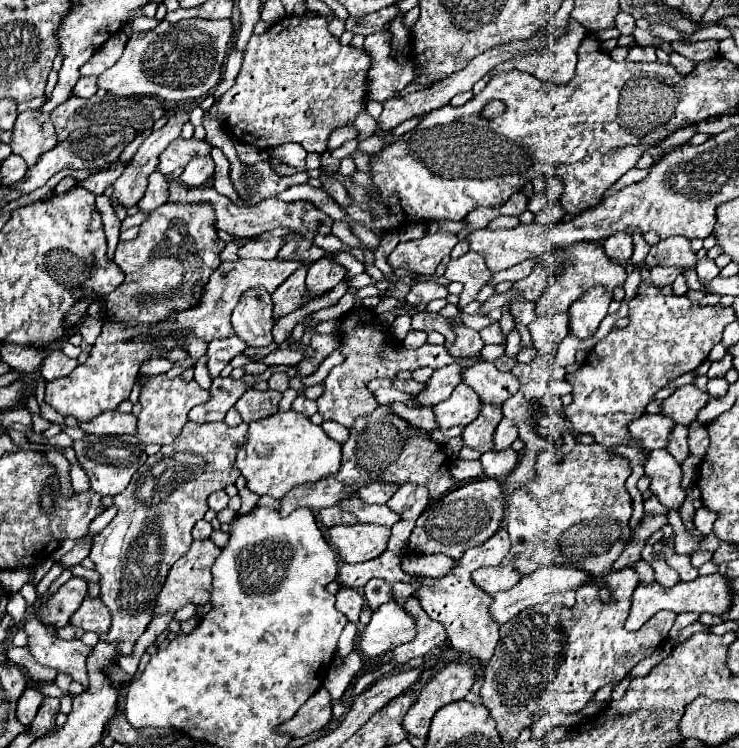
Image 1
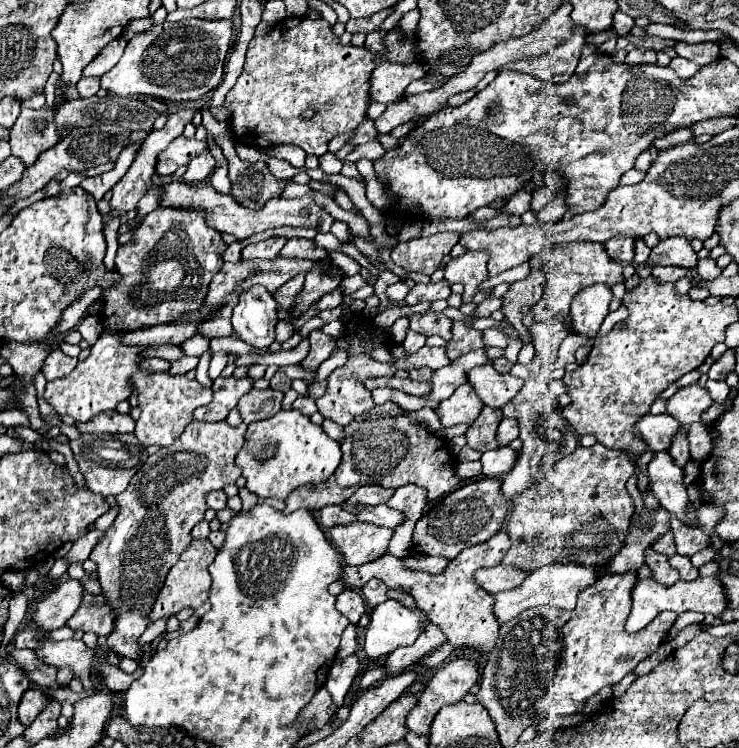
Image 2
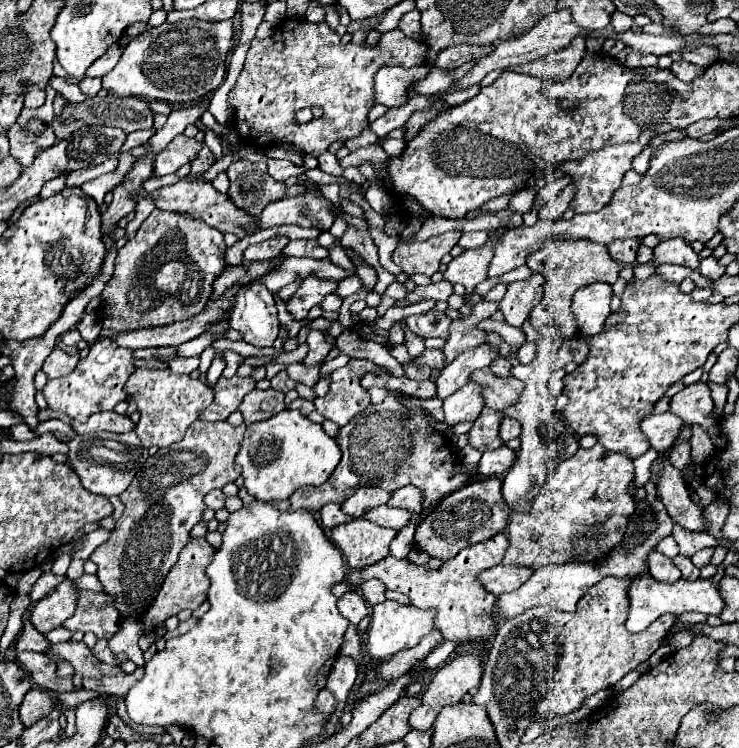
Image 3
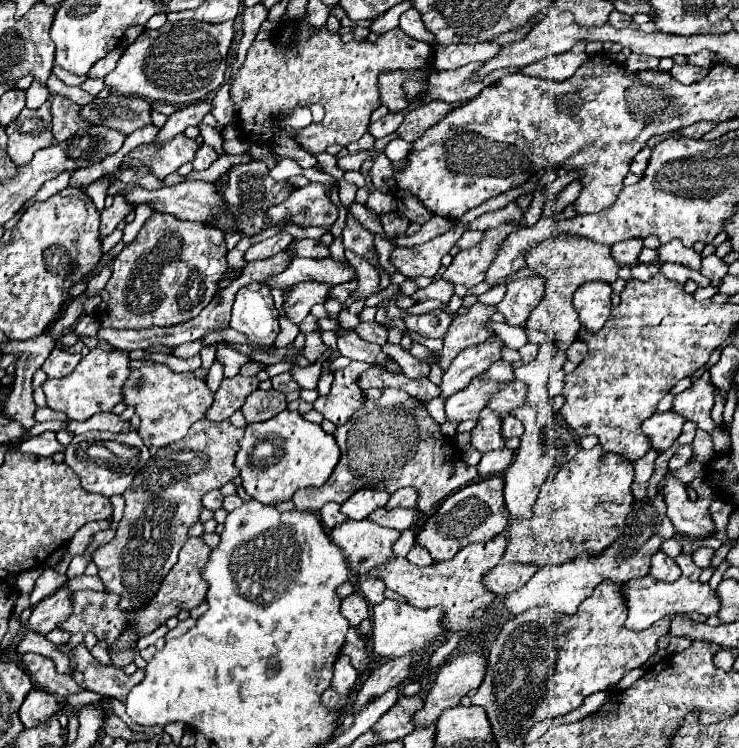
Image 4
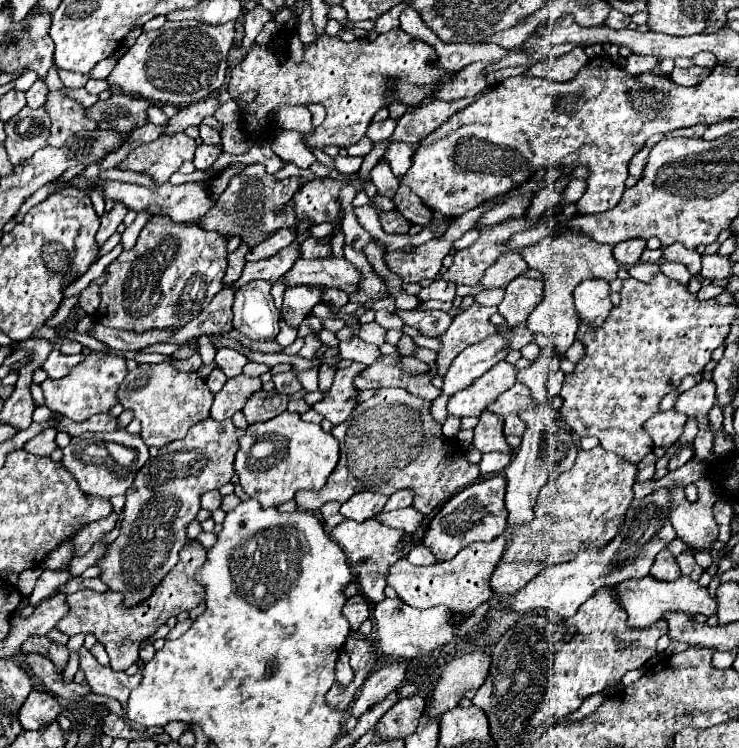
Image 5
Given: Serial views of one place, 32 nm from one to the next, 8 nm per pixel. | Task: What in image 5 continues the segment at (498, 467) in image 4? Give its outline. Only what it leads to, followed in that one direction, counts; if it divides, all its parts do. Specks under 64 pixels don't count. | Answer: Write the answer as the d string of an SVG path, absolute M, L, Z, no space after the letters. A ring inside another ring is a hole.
M488 452L482 456L480 460L480 474L486 476L486 474L498 474L502 472L512 460L512 454L510 452Z

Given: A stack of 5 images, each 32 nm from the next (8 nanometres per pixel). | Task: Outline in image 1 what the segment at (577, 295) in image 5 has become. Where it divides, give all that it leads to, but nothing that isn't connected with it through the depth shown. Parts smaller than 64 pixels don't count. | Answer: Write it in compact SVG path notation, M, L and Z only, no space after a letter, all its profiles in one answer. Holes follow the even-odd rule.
M592 288L586 296L580 296L578 300L572 302L568 314L570 314L570 324L568 324L568 336L586 340L590 338L600 322L606 318L606 310L610 304L608 292L600 292L600 288Z

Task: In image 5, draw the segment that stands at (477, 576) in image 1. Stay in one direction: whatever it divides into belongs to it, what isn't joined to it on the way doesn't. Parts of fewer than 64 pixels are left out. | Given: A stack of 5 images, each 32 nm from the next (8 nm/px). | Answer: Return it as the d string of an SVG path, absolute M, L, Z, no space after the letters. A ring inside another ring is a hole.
M500 562L494 568L494 572L488 580L488 586L496 594L512 594L512 592L518 592L520 588L524 588L528 584L528 580L532 580L544 568L546 568L546 564L536 564L536 562L512 562L512 564Z

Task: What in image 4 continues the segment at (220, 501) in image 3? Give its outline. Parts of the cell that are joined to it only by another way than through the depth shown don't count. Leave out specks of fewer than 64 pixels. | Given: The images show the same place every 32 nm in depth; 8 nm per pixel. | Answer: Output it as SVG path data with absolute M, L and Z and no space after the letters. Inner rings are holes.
M210 490L204 498L202 498L202 504L208 508L208 510L218 510L218 508L222 508L222 500L224 500L224 496L222 496L222 492L220 490Z

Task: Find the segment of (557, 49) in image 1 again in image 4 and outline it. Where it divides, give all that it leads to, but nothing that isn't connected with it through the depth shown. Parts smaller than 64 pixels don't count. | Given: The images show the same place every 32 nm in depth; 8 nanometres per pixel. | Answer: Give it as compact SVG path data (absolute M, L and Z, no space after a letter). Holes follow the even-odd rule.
M578 40L568 52L542 58L534 64L520 68L520 72L526 76L538 76L538 78L548 78L548 80L558 80L558 82L568 80L576 72L576 68L586 60L584 46L586 42Z

